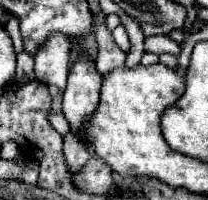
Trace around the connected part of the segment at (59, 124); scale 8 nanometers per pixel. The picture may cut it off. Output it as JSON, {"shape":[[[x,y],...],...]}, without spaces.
{"shape":[[[48,113],[48,121],[54,125],[54,129],[56,129],[60,135],[66,135],[66,133],[70,133],[70,129],[68,129],[68,121],[64,119],[64,115]]]}

